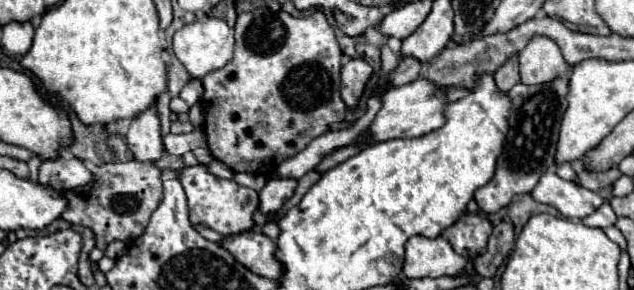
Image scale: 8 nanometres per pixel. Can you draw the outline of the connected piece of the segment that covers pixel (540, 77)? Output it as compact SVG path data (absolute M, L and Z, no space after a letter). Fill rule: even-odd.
M534 35L530 43L518 53L518 57L520 77L526 85L538 85L558 79L558 75L568 75L568 65L558 45L546 35Z

